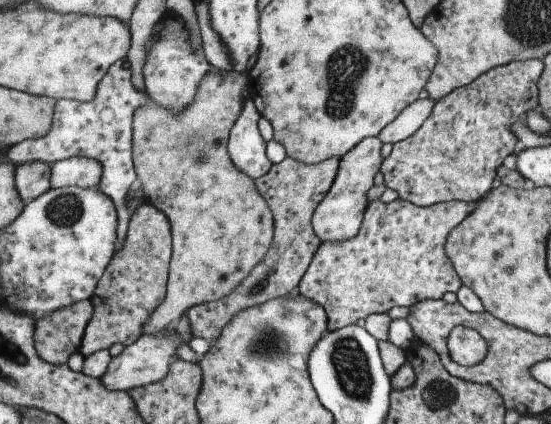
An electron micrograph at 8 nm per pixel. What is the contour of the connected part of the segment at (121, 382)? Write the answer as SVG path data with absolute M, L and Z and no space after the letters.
M177 332L170 337L165 337L165 333L142 334L134 343L125 346L118 356L112 357L106 373L99 379L102 385L110 391L130 391L165 378L169 374L171 361L177 358L178 346L188 344Z

